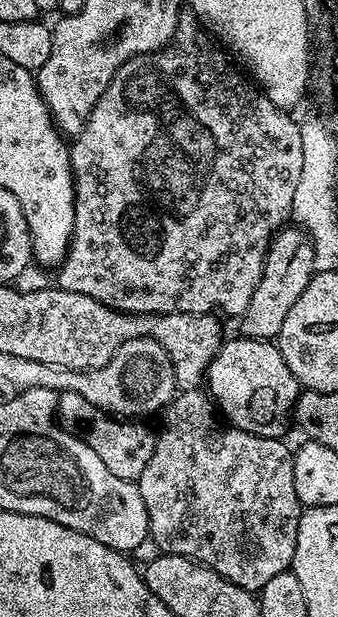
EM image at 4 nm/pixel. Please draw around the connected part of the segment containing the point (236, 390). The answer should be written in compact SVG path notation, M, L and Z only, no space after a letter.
M242 335L220 344L213 363L207 368L205 385L214 408L228 425L262 437L284 436L287 424L292 424L293 410L301 392L299 381L293 371L289 371L274 340L258 341Z

